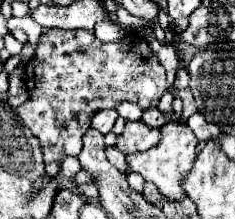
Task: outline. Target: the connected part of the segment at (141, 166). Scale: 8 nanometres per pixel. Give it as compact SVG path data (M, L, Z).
M175 122L175 124L165 124L161 128L161 140L157 146L153 146L151 150L145 152L137 152L137 154L127 154L125 162L127 162L127 174L129 172L137 172L141 174L147 182L153 182L159 192L169 198L169 200L181 200L183 198L183 190L181 190L181 174L188 173L197 156L196 152L197 138L193 136L193 132L189 130L187 124Z

